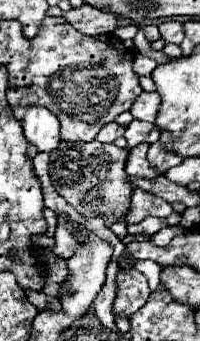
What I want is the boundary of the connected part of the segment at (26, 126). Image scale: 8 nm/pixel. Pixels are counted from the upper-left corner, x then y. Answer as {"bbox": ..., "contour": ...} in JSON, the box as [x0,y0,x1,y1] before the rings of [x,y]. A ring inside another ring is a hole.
{"bbox":[23,106,61,154],"contour":[[[31,106],[23,118],[23,130],[29,144],[33,144],[39,152],[49,154],[61,144],[57,118],[47,108]]]}

